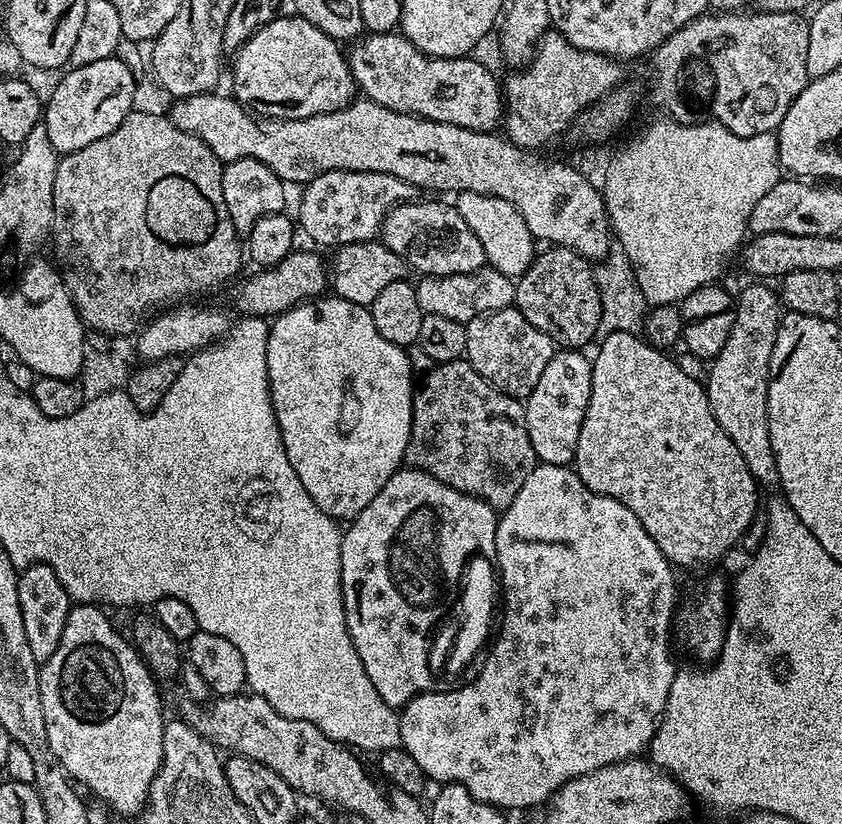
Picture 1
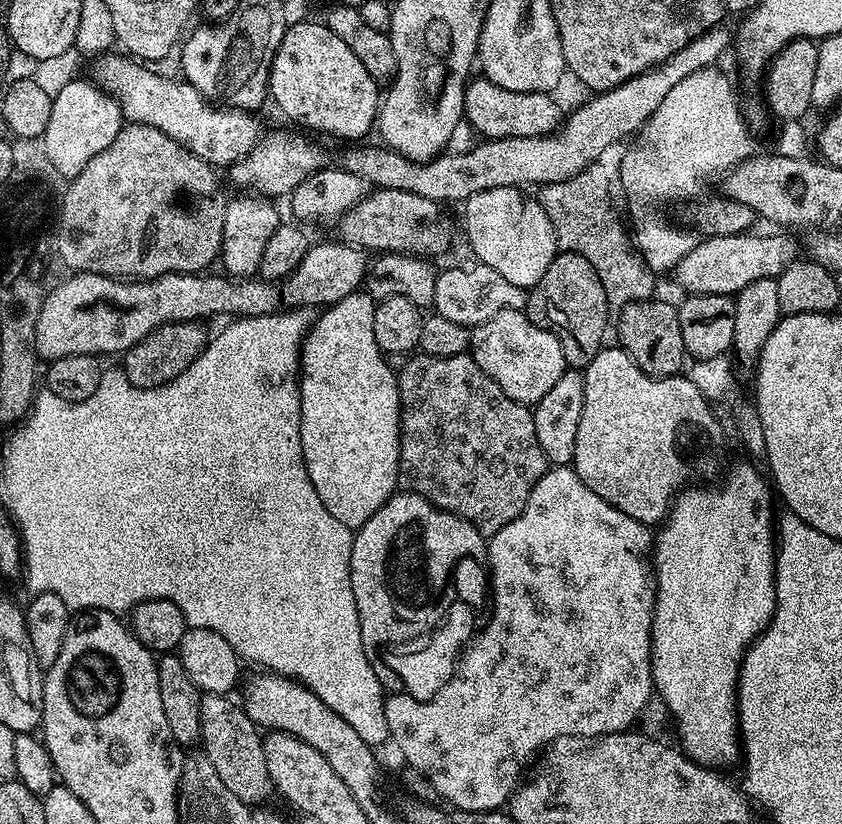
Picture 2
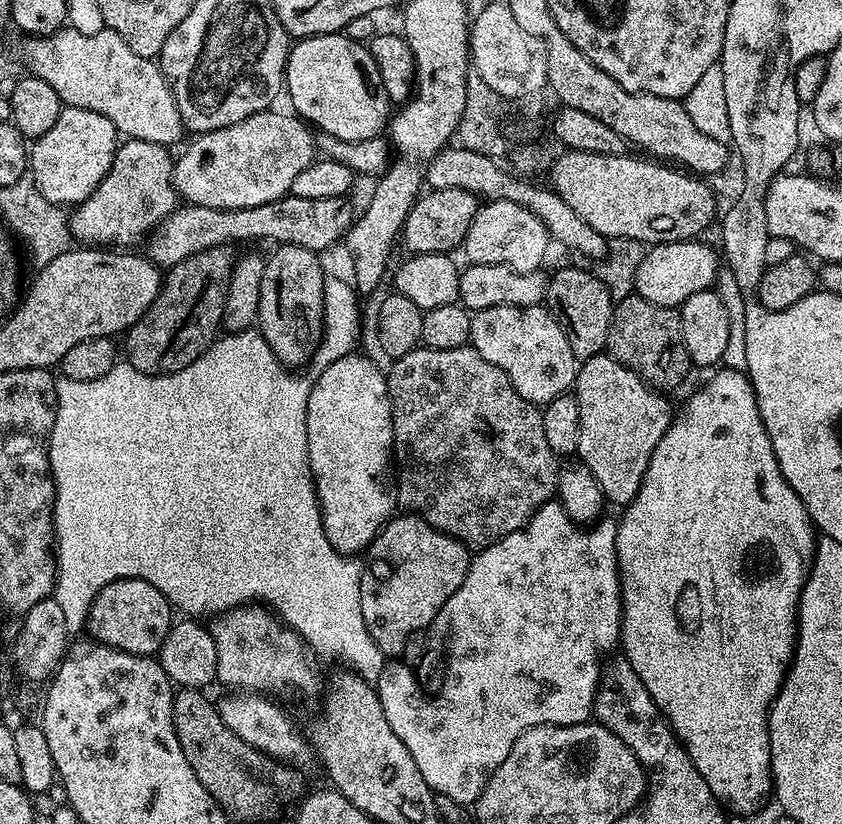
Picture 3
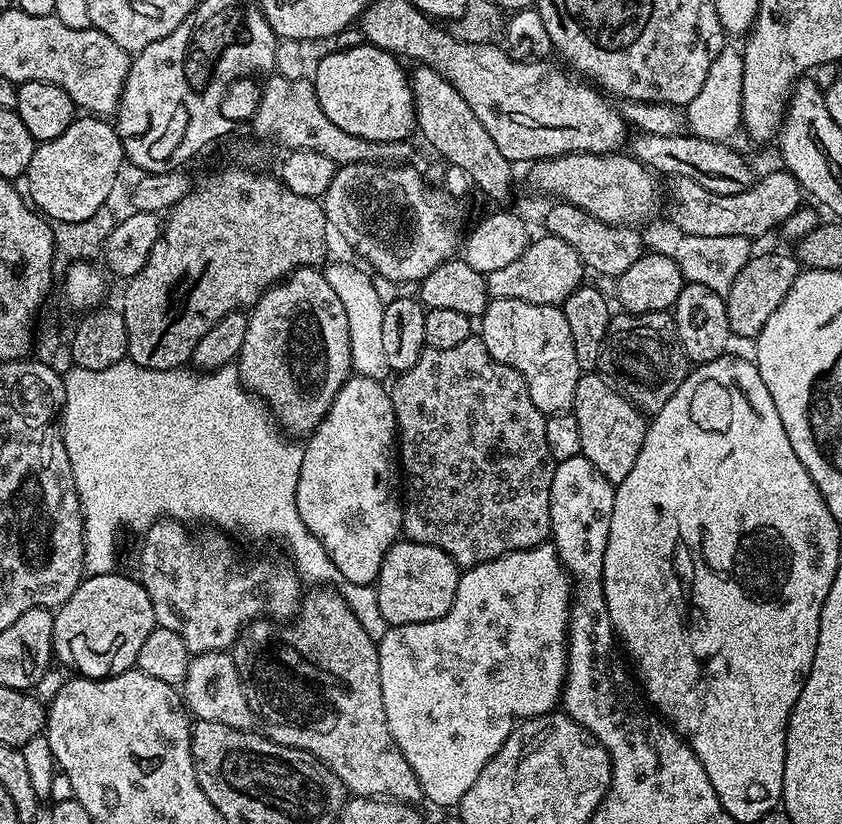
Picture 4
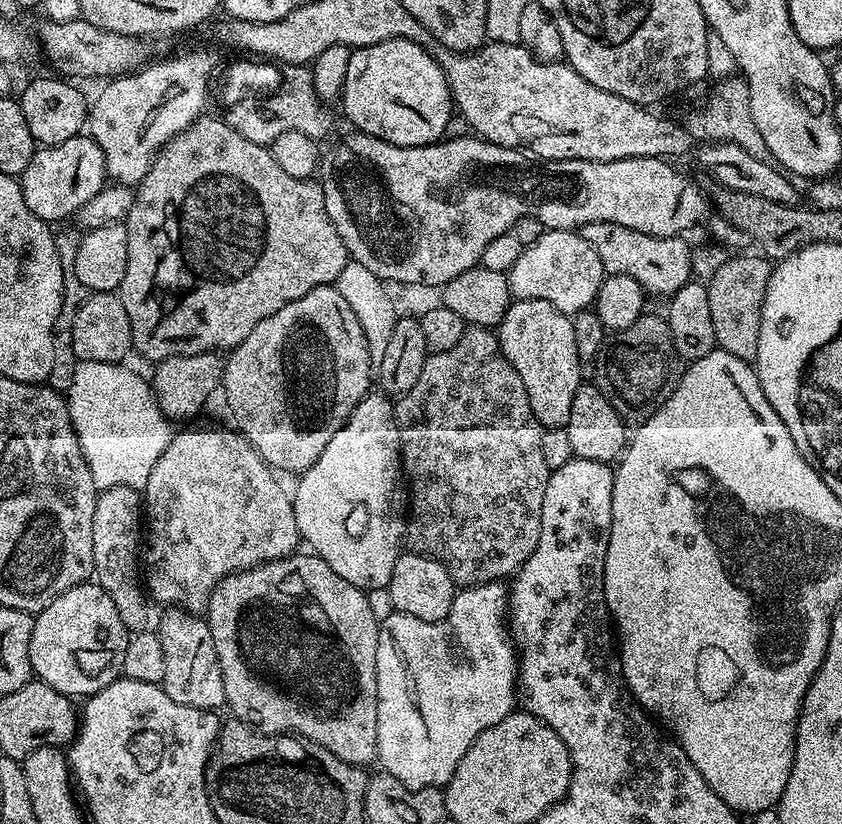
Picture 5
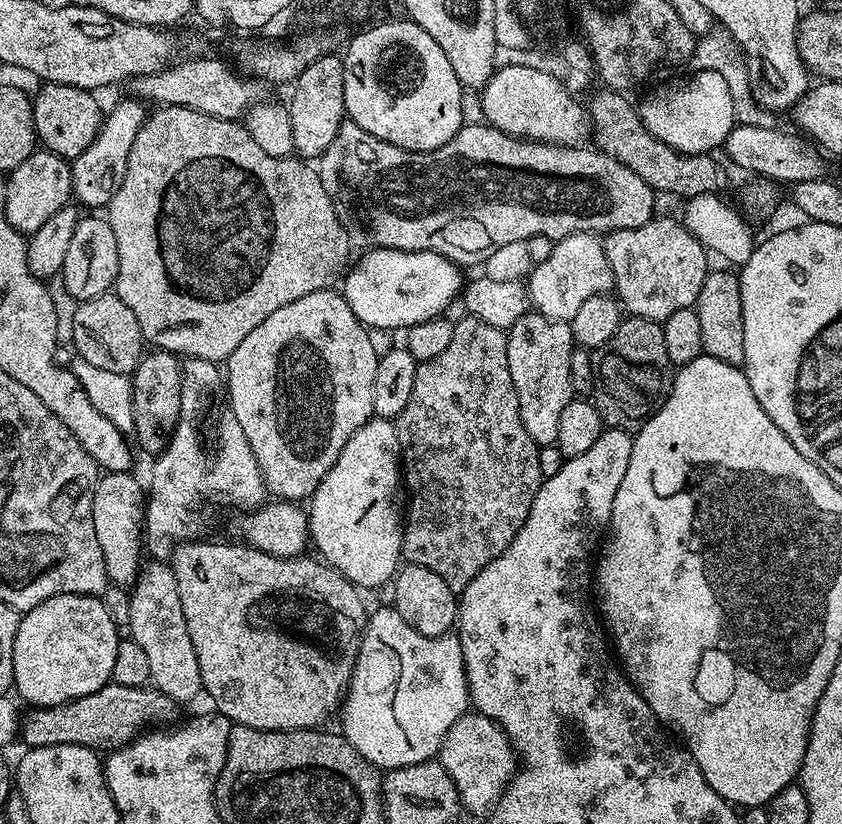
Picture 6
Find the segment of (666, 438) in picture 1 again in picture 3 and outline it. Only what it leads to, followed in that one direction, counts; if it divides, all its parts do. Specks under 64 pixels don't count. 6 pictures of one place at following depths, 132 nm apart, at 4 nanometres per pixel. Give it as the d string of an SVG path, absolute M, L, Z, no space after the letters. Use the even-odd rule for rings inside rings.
M601 354L583 361L576 369L574 395L580 411L580 433L578 434L578 460L586 465L590 474L598 478L602 494L609 505L627 506L638 494L646 466L654 454L654 446L662 442L668 427L674 419L674 408L668 405L667 395L657 389L649 388L639 376L635 376L626 366L622 366L614 357Z

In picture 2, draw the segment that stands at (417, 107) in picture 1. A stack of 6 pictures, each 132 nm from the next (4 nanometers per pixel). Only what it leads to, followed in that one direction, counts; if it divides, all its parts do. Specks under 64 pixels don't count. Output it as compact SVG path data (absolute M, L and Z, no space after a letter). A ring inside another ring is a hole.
M485 78L469 79L464 89L464 120L472 123L476 132L481 132L481 137L497 140L498 138L526 138L527 136L548 136L555 132L562 123L562 112L551 99L549 93L515 93L514 90L503 89L494 82Z

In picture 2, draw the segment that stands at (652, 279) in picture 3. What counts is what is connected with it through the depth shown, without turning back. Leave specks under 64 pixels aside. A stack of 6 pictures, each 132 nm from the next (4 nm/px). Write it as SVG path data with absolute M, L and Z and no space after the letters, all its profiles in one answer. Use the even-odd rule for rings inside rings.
M710 236L701 239L690 254L679 260L674 277L689 293L709 296L735 297L750 282L758 282L764 276L773 278L782 274L798 258L796 244L788 236Z

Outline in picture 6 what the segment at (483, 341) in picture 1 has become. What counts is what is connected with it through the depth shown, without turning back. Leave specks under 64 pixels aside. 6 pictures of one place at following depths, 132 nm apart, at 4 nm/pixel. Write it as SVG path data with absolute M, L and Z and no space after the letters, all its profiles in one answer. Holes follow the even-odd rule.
M530 310L512 328L507 329L508 345L506 358L510 362L510 378L514 378L514 386L518 394L518 410L522 414L522 426L526 426L526 434L535 444L541 446L555 445L558 438L562 409L574 399L572 379L570 378L570 358L574 351L571 323L563 320L551 320L540 312Z

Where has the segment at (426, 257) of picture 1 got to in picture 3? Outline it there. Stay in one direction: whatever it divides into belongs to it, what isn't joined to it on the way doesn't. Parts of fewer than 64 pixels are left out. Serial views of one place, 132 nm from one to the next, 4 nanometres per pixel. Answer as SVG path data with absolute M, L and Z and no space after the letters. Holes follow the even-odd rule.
M286 195L281 200L266 202L266 206L250 206L230 210L185 203L169 214L147 237L146 256L159 269L167 270L188 256L216 247L231 245L231 240L273 240L273 245L293 244L317 254L347 237L352 229L354 211L351 199L298 198Z

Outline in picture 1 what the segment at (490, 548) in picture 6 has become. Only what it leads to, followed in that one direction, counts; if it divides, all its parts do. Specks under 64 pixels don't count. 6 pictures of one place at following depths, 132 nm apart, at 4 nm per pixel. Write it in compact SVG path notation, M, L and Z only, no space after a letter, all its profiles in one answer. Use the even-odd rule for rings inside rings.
M467 359L429 369L412 394L412 425L404 464L486 501L491 508L508 508L538 463L534 446L530 446L523 403L490 386Z

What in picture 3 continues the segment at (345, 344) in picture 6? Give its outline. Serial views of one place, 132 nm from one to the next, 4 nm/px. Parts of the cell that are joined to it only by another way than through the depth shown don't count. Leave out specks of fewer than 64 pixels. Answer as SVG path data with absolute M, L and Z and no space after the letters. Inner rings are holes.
M285 244L275 249L276 253L267 257L262 274L262 298L258 302L258 331L266 338L270 350L281 364L292 370L300 370L317 355L320 339L324 333L324 282L326 271L320 265L321 257L315 252Z

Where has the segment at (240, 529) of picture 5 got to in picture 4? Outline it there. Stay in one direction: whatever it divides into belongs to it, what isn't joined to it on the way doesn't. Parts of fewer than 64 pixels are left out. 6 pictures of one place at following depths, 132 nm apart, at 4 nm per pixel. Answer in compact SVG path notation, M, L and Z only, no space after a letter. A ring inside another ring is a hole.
M161 518L143 533L138 579L154 606L157 625L174 630L186 642L189 653L231 649L253 620L267 618L288 622L300 611L302 581L291 563L256 560L243 568L236 564L232 544L219 530L191 536L179 520Z

